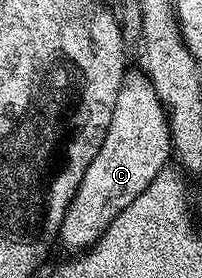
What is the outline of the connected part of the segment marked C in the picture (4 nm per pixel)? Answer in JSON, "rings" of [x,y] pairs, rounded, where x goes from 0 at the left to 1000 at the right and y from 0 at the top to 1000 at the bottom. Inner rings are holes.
{"rings":[[[619,252],[495,547],[475,554],[465,579],[446,579],[356,734],[317,770],[287,849],[292,885],[332,906],[351,888],[421,888],[480,874],[505,838],[525,838],[545,795],[564,795],[564,781],[584,781],[584,766],[604,766],[604,752],[624,752],[624,737],[644,737],[644,723],[663,723],[663,709],[683,709],[683,694],[703,694],[723,665],[743,665],[743,651],[762,651],[762,637],[782,637],[782,622],[837,597],[832,568],[847,576],[856,558],[851,482],[832,460],[832,403],[812,392],[812,367],[792,360],[748,284],[708,252]]]}

